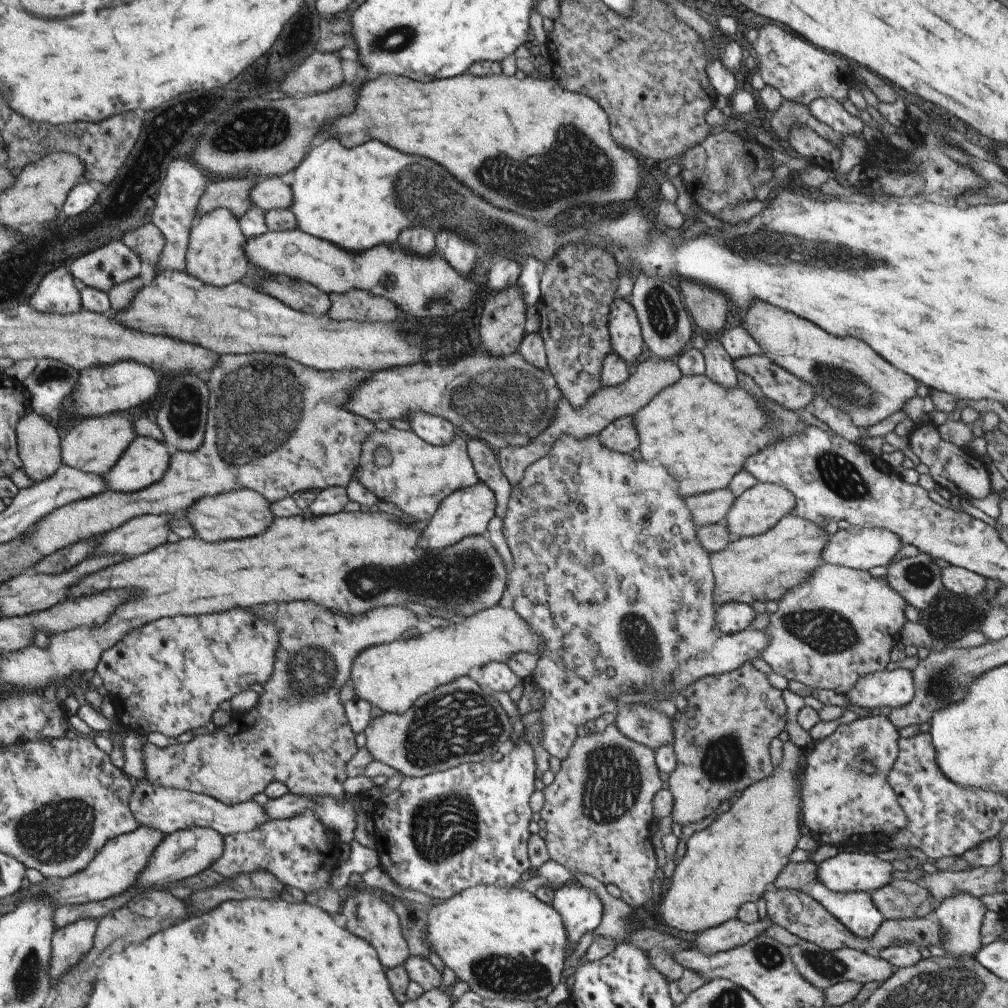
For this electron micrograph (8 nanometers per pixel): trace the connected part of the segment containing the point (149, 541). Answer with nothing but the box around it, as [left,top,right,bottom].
[97,511,185,557]

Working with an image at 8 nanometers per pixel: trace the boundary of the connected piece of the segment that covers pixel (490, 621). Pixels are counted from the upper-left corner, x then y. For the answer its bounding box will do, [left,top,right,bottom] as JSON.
[347,604,542,714]

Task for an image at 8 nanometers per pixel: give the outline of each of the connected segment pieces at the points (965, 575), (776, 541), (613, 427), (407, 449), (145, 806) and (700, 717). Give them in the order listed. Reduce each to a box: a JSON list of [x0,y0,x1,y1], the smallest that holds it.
[[940,565,986,597],[710,515,831,606],[597,415,639,453],[357,427,479,521],[128,779,269,837],[667,662,785,825]]

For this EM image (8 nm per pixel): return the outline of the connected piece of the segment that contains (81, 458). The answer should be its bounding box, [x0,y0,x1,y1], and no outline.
[60,414,137,475]

